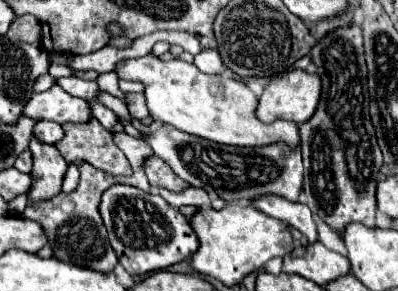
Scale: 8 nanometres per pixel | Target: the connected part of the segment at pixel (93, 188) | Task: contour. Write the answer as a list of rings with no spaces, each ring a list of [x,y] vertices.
[[[119,132],[117,138],[119,138],[119,148],[123,152],[127,152],[125,156],[131,162],[131,168],[133,168],[131,176],[111,176],[107,172],[93,168],[91,164],[81,164],[79,166],[81,182],[79,182],[75,192],[71,192],[71,194],[61,192],[51,200],[29,204],[25,208],[25,218],[37,222],[45,230],[45,236],[47,236],[49,244],[53,246],[55,256],[59,254],[59,260],[75,264],[75,266],[91,268],[91,270],[97,270],[97,272],[111,272],[117,264],[117,256],[115,256],[113,248],[109,246],[107,230],[105,230],[103,220],[99,216],[99,200],[101,200],[103,190],[107,190],[113,184],[131,184],[131,186],[137,186],[137,188],[149,192],[149,182],[147,182],[147,176],[143,172],[143,160],[147,156],[151,156],[153,150],[143,140],[137,140],[137,138],[133,138],[125,132]]]

